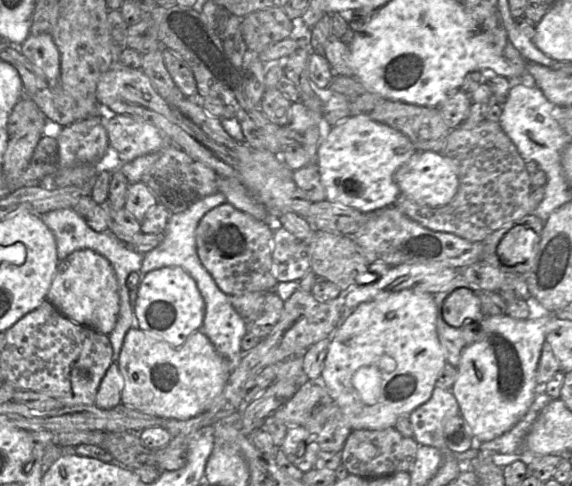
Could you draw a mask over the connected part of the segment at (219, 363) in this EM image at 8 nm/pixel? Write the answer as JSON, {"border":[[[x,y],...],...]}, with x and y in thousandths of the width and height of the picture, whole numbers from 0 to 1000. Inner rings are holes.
{"border":[[[241,671],[231,673],[219,691],[206,755],[217,780],[212,831],[253,852],[308,864],[327,864],[364,844],[388,809],[406,767],[404,749],[379,724],[353,681],[336,685],[320,710],[302,712],[274,689],[243,677]]]}

